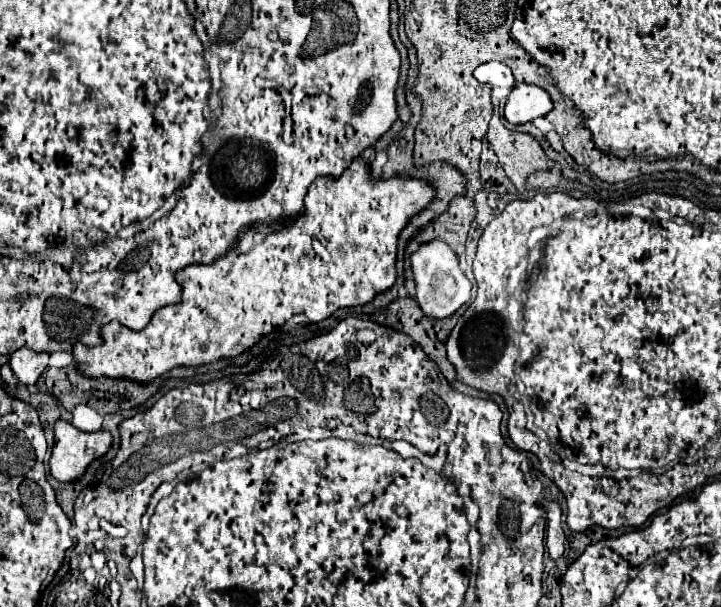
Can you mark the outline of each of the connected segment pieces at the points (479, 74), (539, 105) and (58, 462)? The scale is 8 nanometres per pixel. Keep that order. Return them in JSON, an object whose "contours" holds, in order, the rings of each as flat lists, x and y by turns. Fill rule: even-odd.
{"contours":[[[485,62,483,66,477,66,475,68,475,78,483,84,489,84,489,86,511,88,515,84,511,68,503,62]],[[517,82,505,104,505,118,511,124,523,124,531,122,537,116,545,116,551,108,553,102,543,88,535,84]],[[65,420,55,424,55,446,49,458,51,476,59,482,81,478,91,460,103,456,111,446,111,434,105,430,81,432]]]}

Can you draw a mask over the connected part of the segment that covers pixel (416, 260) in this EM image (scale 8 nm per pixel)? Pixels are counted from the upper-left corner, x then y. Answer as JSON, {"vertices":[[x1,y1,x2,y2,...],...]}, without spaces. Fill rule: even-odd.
{"vertices":[[431,240,421,244,419,250,411,254,411,270,413,270,413,278,417,286,417,302,427,316,447,318,459,306,469,302,473,282,463,272,459,256,455,254,455,250,451,250,451,246,447,246,447,242]]}

